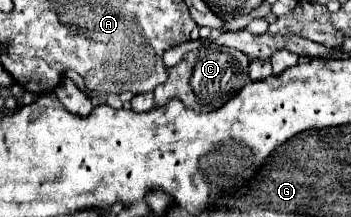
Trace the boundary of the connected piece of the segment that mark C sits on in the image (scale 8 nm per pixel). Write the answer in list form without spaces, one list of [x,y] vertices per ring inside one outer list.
[[[209,43],[209,47],[195,49],[183,57],[183,61],[175,67],[169,67],[169,81],[165,85],[157,85],[155,93],[155,107],[163,107],[169,99],[177,97],[183,101],[183,105],[201,111],[215,111],[221,105],[225,105],[229,99],[233,99],[249,81],[249,59],[245,53],[223,47],[217,43]]]

